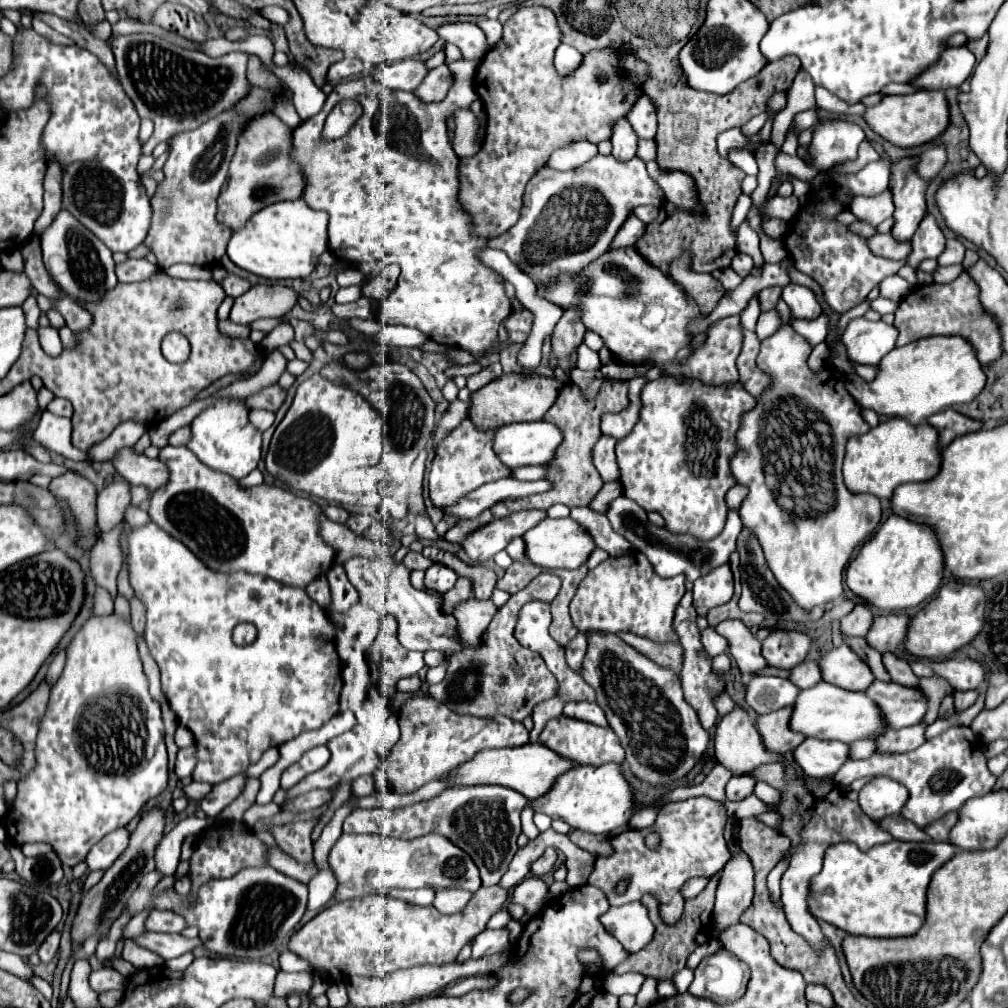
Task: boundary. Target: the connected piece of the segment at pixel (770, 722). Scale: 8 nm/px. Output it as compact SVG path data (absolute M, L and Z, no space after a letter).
M782 707L780 711L772 711L758 717L756 725L766 749L784 755L788 751L794 751L804 741L804 735L788 727L788 717L792 717L792 707Z

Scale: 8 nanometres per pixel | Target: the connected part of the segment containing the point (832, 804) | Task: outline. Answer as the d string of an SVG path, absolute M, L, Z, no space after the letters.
M780 763L760 765L750 775L756 781L766 781L768 785L782 791L780 807L772 807L772 809L778 809L784 815L784 823L778 831L782 835L788 835L792 839L792 845L798 847L798 851L794 853L786 873L782 875L780 899L782 899L784 913L786 913L790 927L798 935L802 935L810 945L820 947L824 941L824 935L820 931L816 917L808 911L808 891L812 885L812 877L822 871L822 855L824 855L826 847L832 843L840 843L840 841L852 841L860 849L868 851L874 845L892 841L892 835L888 831L884 831L882 827L878 827L872 819L868 819L868 815L864 815L864 811L860 809L860 805L856 801L846 799L844 791L840 787L836 787L836 783L832 779L828 779L826 783L820 783L816 779L804 779L804 783L800 783L800 781L788 783L784 779L784 771L782 771Z

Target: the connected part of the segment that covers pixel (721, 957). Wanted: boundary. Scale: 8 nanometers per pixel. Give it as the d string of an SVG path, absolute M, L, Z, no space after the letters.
M726 949L704 957L694 973L688 993L712 999L714 1003L730 1003L742 997L750 979L748 965Z

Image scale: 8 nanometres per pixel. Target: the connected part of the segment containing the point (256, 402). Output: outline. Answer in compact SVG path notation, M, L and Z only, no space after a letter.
M272 385L272 387L260 391L256 397L248 399L246 405L248 405L250 409L254 409L254 407L264 407L264 409L270 409L270 411L278 411L280 405L282 405L282 401L284 401L284 397L286 397L286 391L280 389L278 385Z

